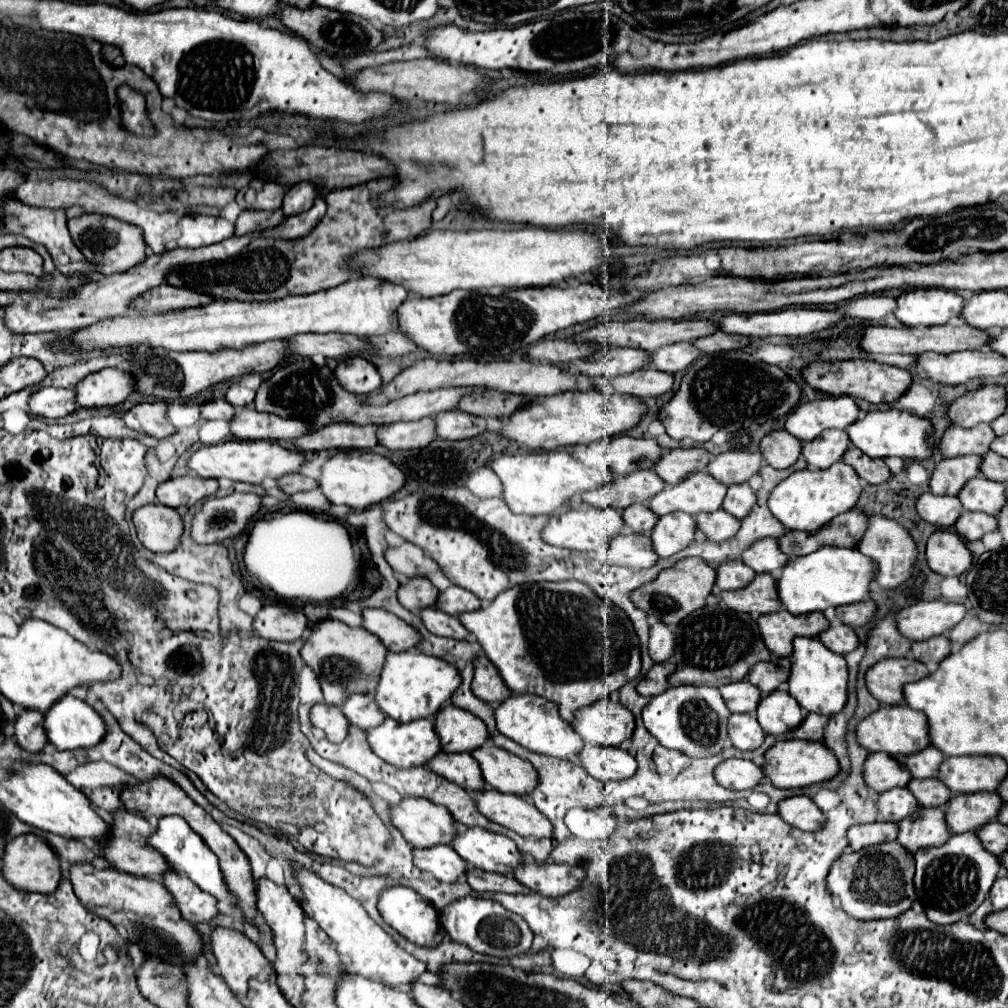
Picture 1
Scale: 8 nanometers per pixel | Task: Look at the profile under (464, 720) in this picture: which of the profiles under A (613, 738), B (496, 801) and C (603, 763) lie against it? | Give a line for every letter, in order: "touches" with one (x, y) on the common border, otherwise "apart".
A: apart
B: apart
C: apart

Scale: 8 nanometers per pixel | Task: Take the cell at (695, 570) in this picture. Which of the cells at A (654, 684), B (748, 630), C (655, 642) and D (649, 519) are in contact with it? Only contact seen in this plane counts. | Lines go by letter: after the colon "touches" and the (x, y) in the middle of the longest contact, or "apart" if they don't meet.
A: apart
B: touches (689, 614)
C: touches (666, 624)
D: apart

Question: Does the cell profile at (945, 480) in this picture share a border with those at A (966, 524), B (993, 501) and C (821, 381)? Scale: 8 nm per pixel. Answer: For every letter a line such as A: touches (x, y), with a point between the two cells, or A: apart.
A: apart
B: touches (966, 482)
C: apart

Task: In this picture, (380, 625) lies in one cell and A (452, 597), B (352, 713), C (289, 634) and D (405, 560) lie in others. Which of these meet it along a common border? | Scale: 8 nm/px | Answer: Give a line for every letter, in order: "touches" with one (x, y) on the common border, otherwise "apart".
A: apart
B: apart
C: apart
D: apart

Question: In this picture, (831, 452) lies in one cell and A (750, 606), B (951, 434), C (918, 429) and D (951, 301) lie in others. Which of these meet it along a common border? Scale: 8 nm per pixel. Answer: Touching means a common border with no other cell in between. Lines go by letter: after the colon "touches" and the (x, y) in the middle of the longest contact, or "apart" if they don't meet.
A: apart
B: apart
C: touches (848, 436)
D: apart

